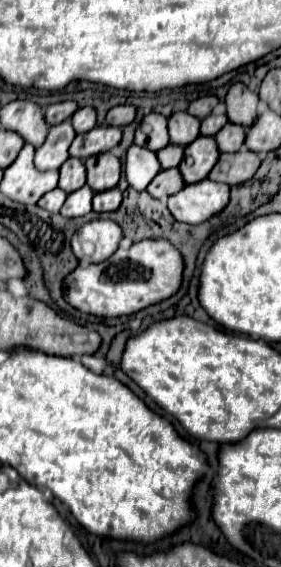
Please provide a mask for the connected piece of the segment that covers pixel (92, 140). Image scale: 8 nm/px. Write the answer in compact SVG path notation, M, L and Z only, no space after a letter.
M93 127L87 133L81 133L75 137L71 145L71 157L89 159L91 155L105 153L119 145L121 141L121 129L119 127Z

